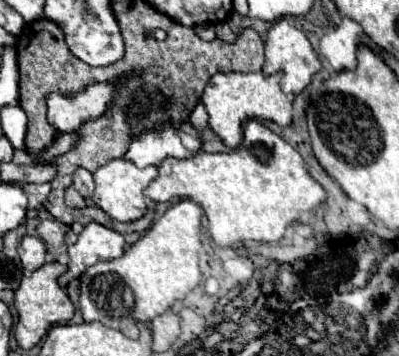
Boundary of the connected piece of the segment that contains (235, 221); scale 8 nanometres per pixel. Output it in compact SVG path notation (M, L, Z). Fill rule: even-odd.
M255 119L247 121L243 141L235 151L199 151L189 159L167 157L157 169L159 177L149 183L145 195L155 203L177 197L199 203L209 219L207 231L221 247L231 247L245 239L277 243L287 225L325 201L325 189L313 179L301 153Z

